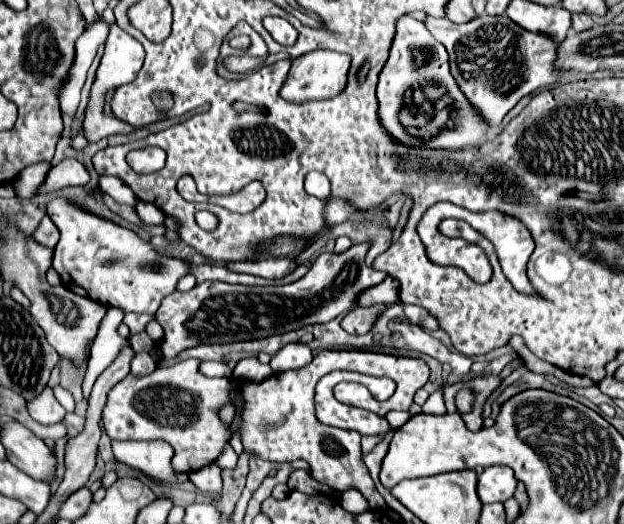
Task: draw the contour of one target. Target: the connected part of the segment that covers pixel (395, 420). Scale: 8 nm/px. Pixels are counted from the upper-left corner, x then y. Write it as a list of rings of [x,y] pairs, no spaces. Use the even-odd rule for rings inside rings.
[[[391,410],[385,418],[387,418],[387,422],[391,424],[391,428],[399,428],[399,426],[403,426],[403,422],[407,422],[409,420],[409,412],[397,412],[397,410]]]

